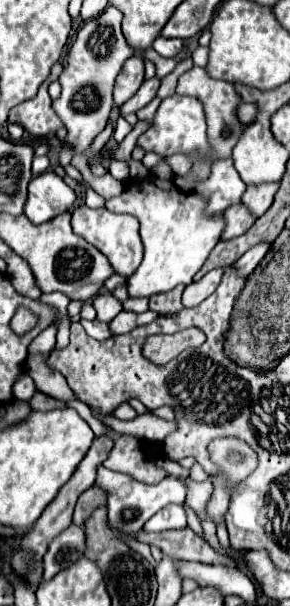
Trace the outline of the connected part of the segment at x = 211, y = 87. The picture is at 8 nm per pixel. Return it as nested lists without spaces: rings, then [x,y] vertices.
[[[192,67],[190,71],[186,71],[184,75],[180,75],[178,79],[178,87],[176,87],[176,93],[178,95],[192,95],[196,99],[200,99],[204,103],[204,109],[208,111],[208,143],[210,143],[210,151],[206,155],[200,155],[198,151],[192,151],[188,153],[188,159],[192,163],[198,163],[202,159],[208,159],[208,161],[218,161],[218,159],[228,159],[232,155],[232,149],[236,147],[238,139],[242,137],[242,131],[244,131],[244,123],[240,123],[236,111],[238,111],[238,105],[242,103],[240,95],[236,93],[234,85],[226,83],[226,81],[218,81],[218,79],[212,79],[208,77],[208,73],[202,69],[202,67]]]

